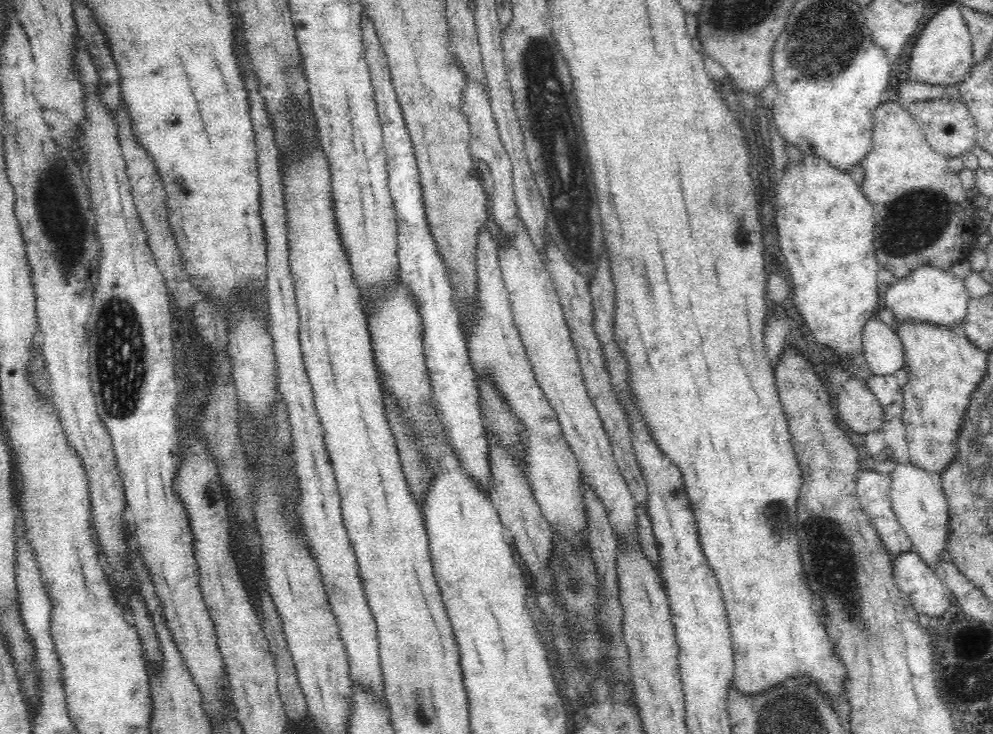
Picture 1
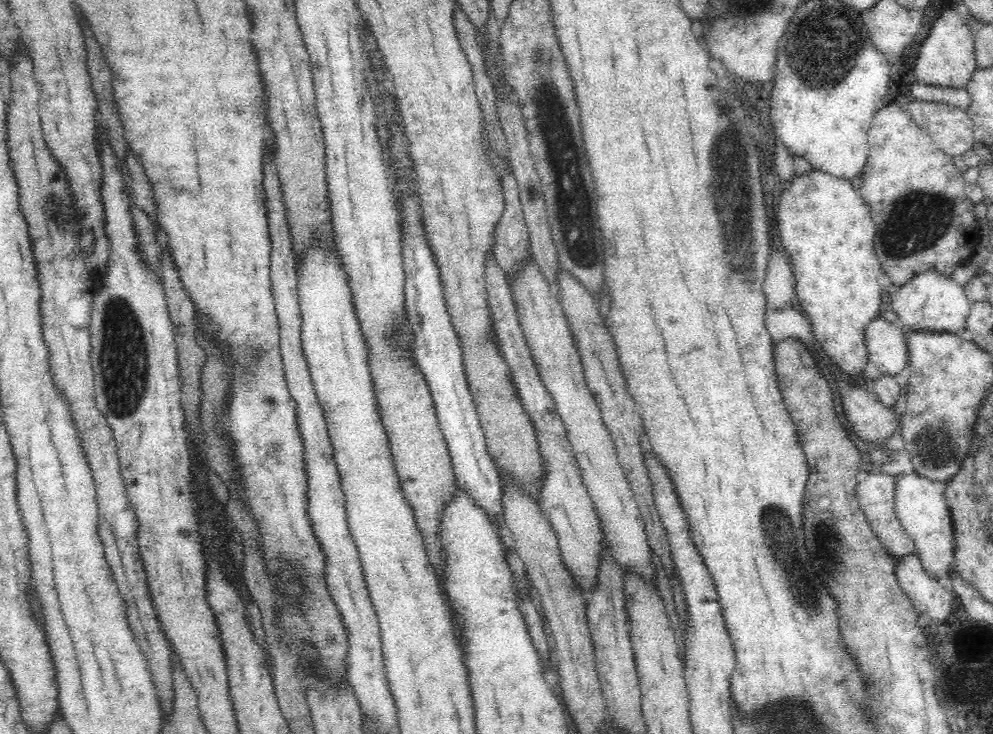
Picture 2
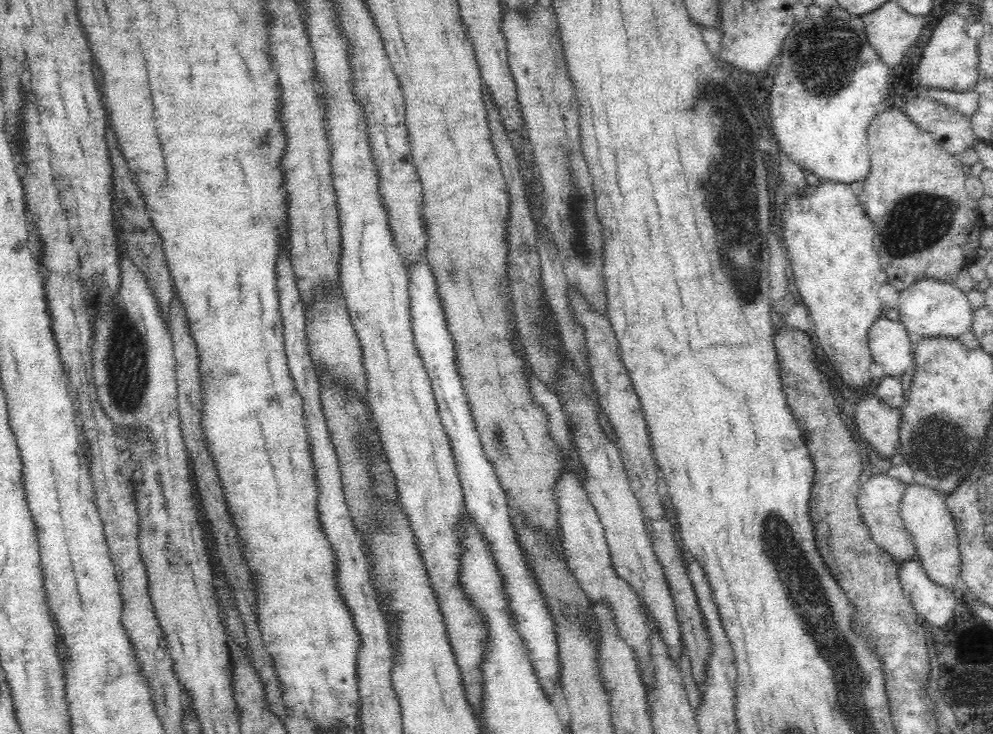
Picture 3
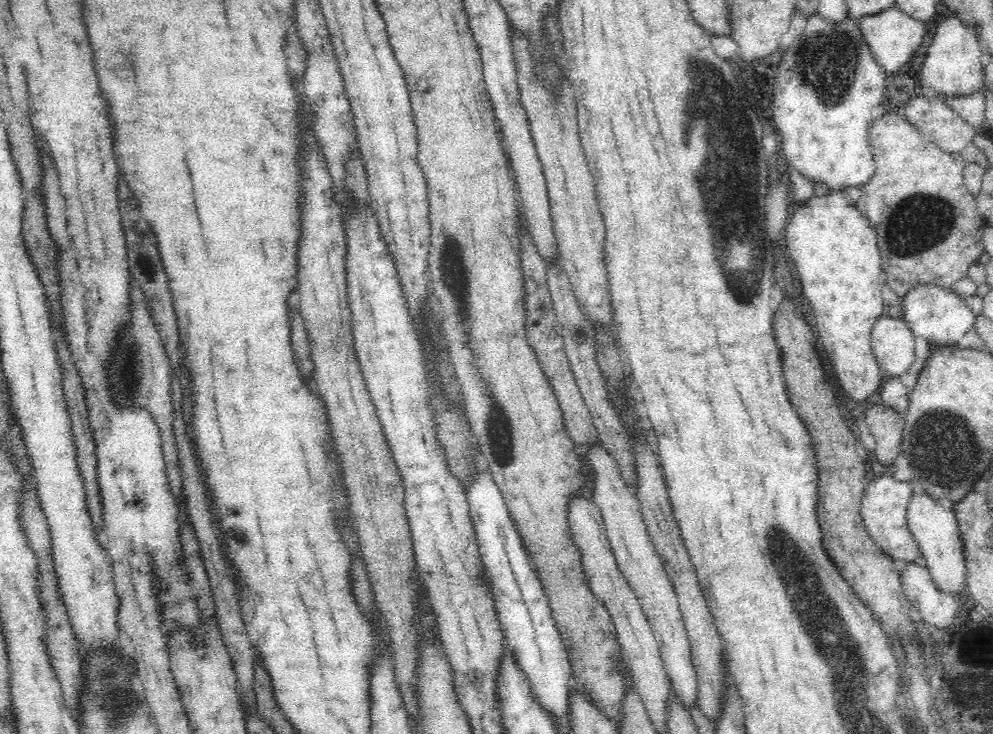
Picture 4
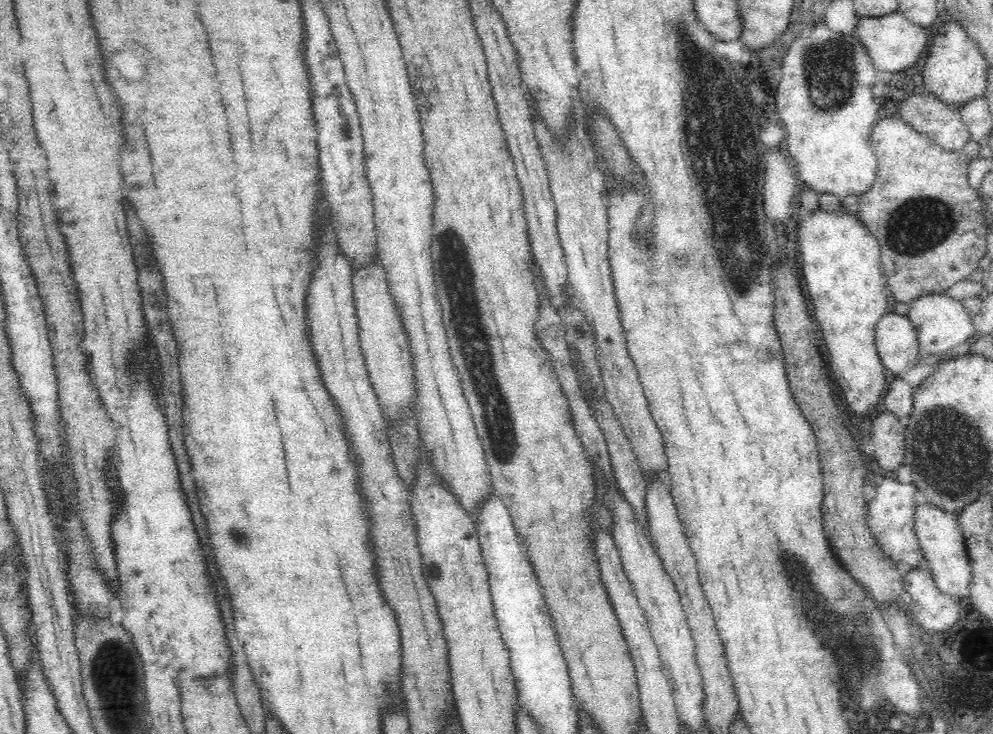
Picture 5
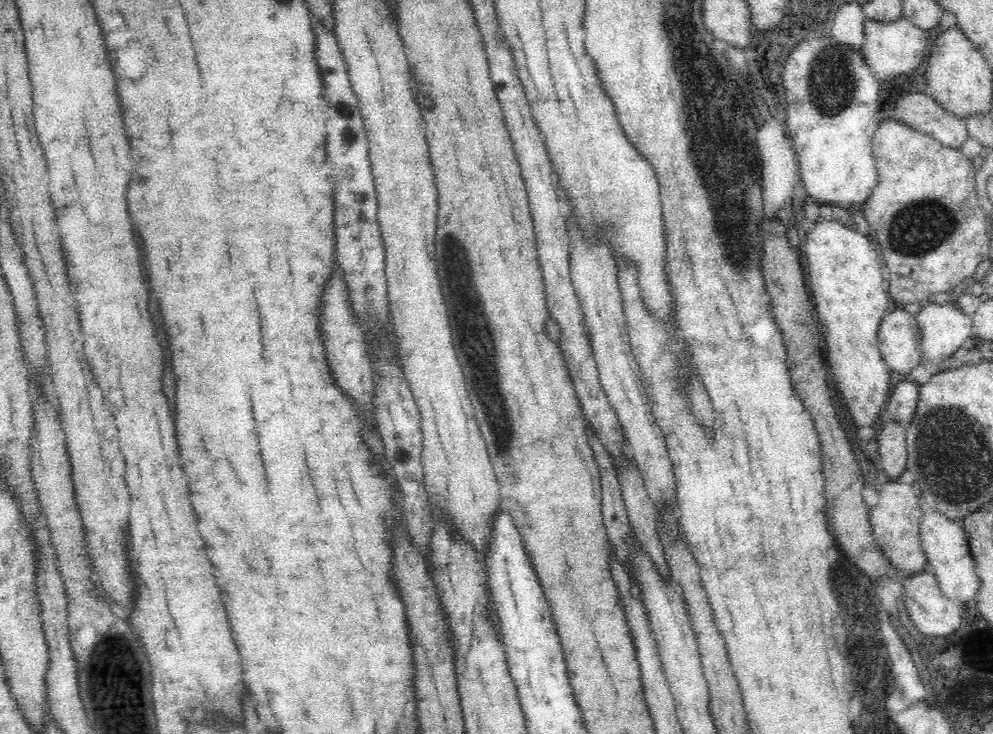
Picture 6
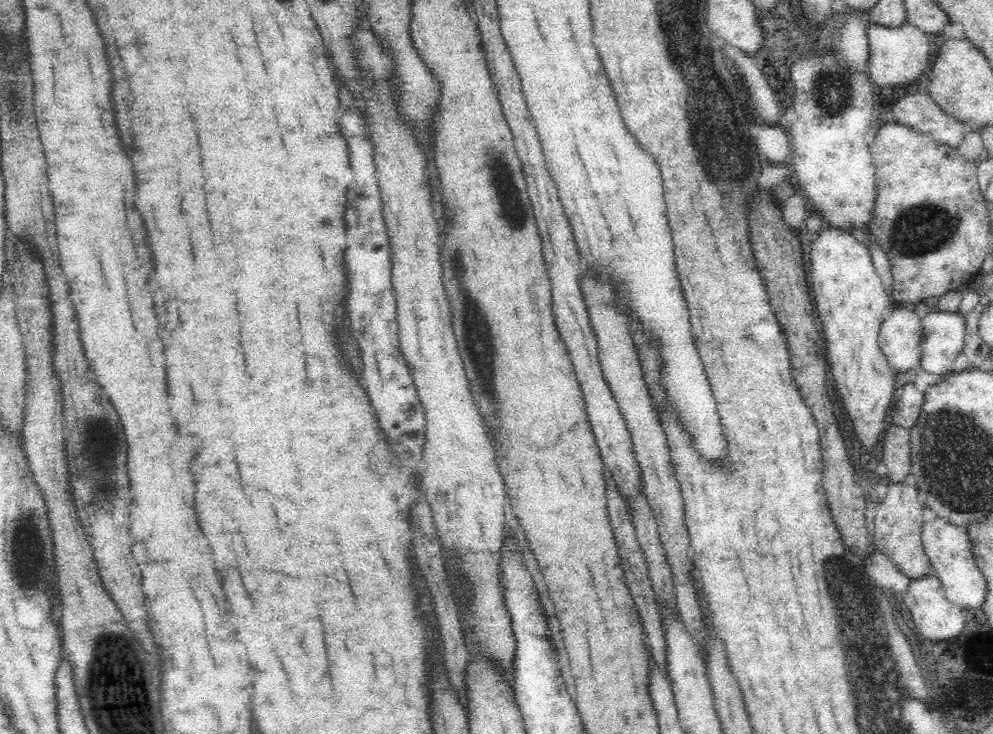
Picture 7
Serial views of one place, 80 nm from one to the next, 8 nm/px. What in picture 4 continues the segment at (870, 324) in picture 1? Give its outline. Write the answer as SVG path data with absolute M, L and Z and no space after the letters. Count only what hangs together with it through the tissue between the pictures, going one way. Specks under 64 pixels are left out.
M886 313L872 326L870 346L882 373L888 374L889 377L900 377L910 368L912 362L914 362L913 335L904 320L894 320Z

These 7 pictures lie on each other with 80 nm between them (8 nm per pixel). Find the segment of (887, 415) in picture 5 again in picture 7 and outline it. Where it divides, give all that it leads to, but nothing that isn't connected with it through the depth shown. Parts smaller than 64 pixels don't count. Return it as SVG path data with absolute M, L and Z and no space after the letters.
M892 424L881 437L883 471L887 482L902 482L910 474L910 431Z

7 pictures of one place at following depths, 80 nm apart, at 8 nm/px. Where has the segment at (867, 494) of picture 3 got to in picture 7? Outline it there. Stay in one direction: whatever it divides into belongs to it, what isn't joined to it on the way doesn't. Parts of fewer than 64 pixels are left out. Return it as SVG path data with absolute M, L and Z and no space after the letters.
M887 482L885 497L876 507L876 514L873 517L874 530L871 535L875 546L880 547L884 554L890 557L894 566L911 579L933 573L930 559L921 543L922 525L925 520L926 515L919 489L902 482Z

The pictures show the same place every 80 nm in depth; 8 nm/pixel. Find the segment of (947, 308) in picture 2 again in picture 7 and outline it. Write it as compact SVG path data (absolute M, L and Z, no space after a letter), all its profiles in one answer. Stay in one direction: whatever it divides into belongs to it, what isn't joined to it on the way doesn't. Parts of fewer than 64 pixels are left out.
M935 307L921 319L923 339L920 344L922 349L921 368L930 374L944 374L953 371L954 360L962 352L965 335L966 319L959 311L942 311Z

